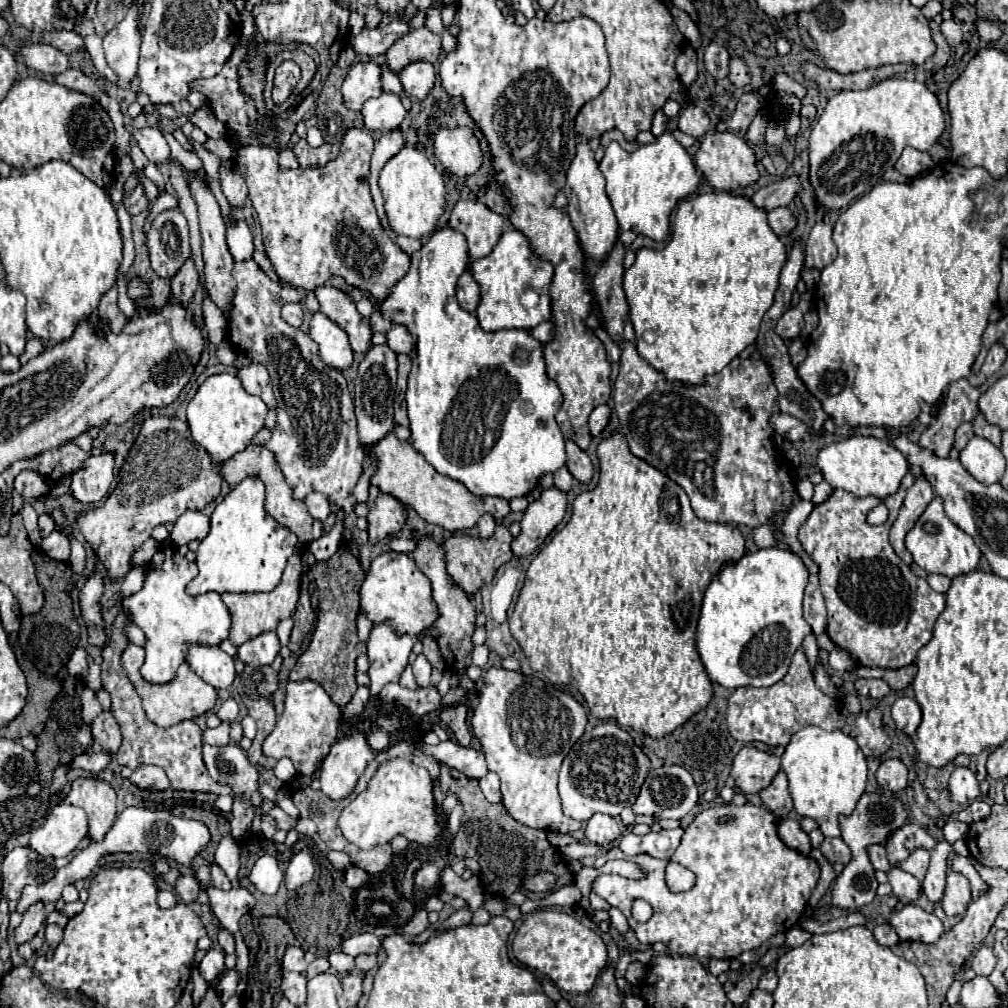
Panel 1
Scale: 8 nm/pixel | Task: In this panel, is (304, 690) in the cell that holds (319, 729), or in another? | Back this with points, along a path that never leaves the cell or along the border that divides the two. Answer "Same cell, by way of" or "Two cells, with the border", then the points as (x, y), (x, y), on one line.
Same cell, by way of (307, 721)

